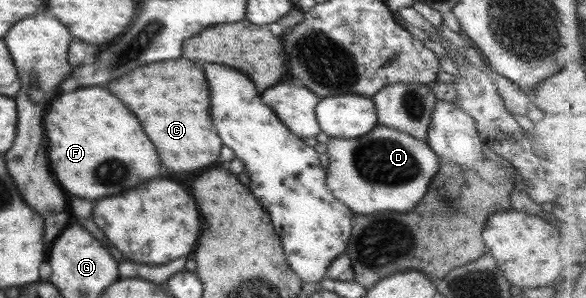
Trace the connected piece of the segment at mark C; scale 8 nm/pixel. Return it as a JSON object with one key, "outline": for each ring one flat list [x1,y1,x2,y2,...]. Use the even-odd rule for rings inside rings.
{"outline":[[183,57,145,64,111,80,107,88,137,116,143,132,157,148,161,164,171,172,197,170,217,160,221,140,209,118,209,90,199,64]]}

